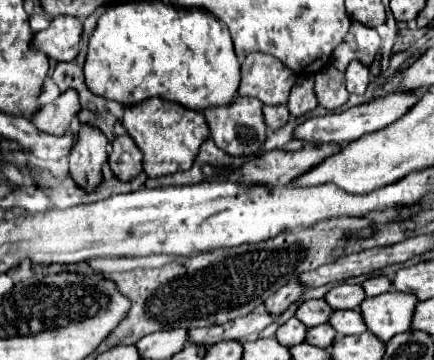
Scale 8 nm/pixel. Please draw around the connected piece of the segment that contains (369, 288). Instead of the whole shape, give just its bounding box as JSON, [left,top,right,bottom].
[363,276,391,296]

